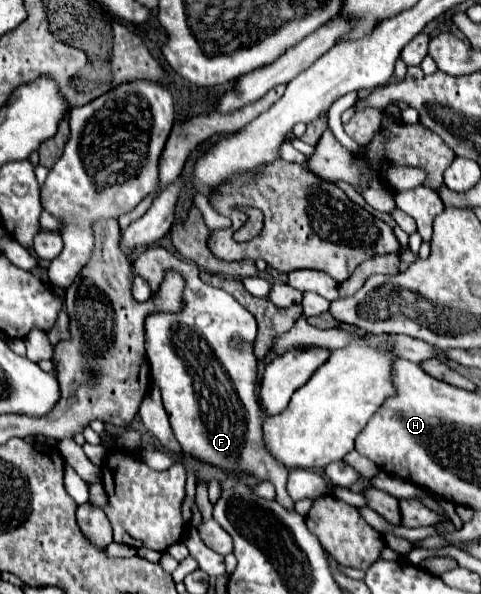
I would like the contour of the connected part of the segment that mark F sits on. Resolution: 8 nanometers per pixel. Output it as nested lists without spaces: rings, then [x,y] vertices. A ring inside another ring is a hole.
[[[152,246],[150,250],[144,250],[138,260],[132,264],[134,274],[146,278],[152,286],[152,292],[158,290],[162,282],[162,274],[166,270],[178,270],[186,278],[186,288],[184,288],[184,308],[178,314],[168,314],[168,312],[158,312],[146,318],[146,354],[152,366],[152,376],[156,386],[160,388],[162,400],[166,414],[170,418],[172,430],[176,440],[180,442],[182,450],[190,454],[192,458],[218,466],[224,472],[234,472],[234,474],[246,474],[254,476],[258,480],[268,480],[276,488],[276,500],[278,504],[286,506],[288,510],[294,510],[294,500],[286,492],[286,478],[288,470],[284,470],[264,448],[262,442],[262,410],[258,404],[258,394],[256,394],[256,358],[250,352],[252,350],[252,338],[256,338],[256,318],[240,306],[234,296],[228,292],[214,288],[210,284],[204,284],[198,278],[198,266],[192,262],[178,260],[172,256],[166,248]],[[232,334],[238,334],[244,338],[244,346],[240,350],[234,350],[228,346],[228,340]]]

